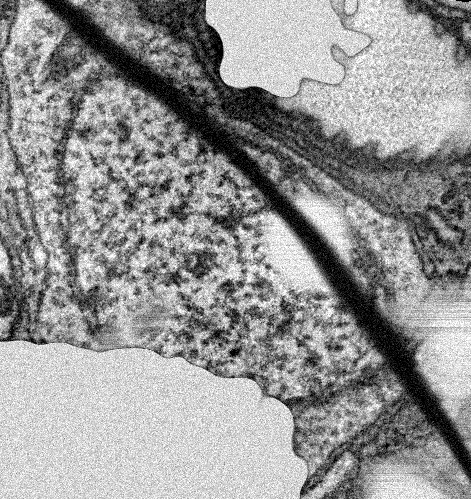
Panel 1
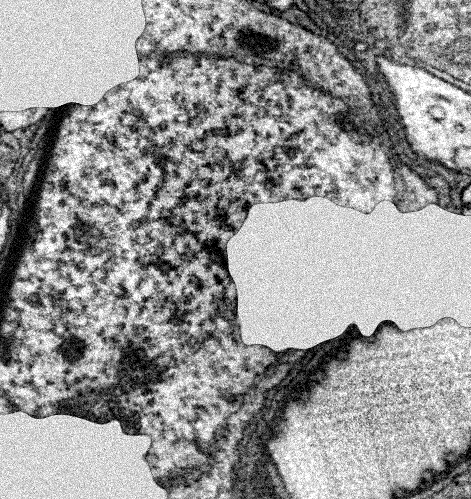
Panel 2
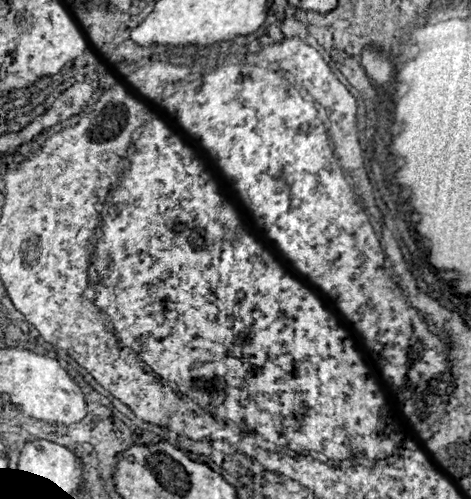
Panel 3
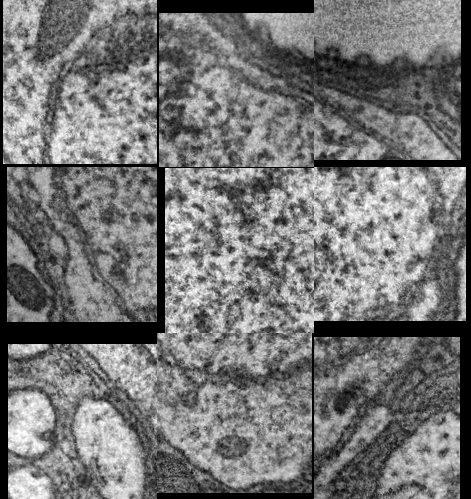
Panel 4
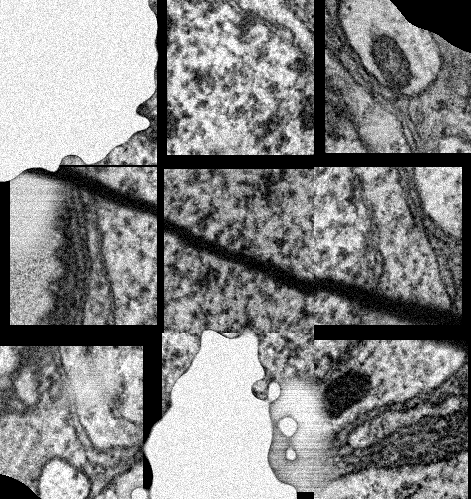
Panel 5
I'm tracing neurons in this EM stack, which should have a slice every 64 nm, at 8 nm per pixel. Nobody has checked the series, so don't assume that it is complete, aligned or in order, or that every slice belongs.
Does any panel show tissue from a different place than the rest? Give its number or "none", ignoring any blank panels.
none

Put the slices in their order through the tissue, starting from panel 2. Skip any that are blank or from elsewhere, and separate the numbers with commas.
2, 5, 3, 4, 1

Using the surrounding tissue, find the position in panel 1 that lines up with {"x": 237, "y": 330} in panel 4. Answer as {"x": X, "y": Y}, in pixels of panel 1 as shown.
{"x": 208, "y": 359}

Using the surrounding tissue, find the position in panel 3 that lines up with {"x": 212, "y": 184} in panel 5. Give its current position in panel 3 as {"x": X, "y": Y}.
{"x": 297, "y": 311}

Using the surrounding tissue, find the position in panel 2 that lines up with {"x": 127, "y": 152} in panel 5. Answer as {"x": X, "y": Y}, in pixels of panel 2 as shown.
{"x": 169, "y": 374}

